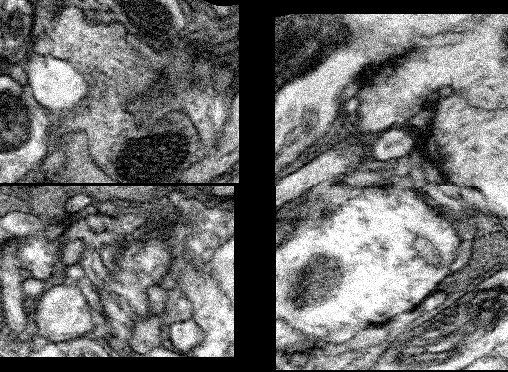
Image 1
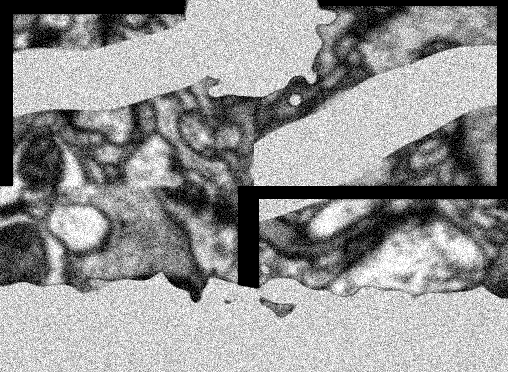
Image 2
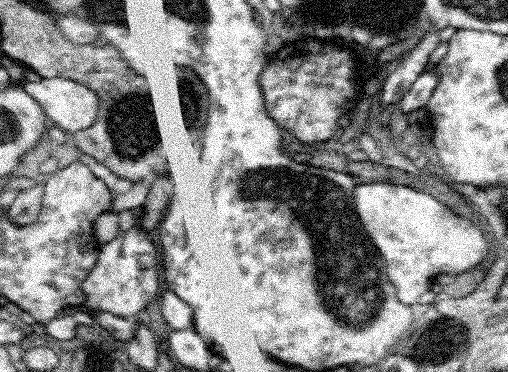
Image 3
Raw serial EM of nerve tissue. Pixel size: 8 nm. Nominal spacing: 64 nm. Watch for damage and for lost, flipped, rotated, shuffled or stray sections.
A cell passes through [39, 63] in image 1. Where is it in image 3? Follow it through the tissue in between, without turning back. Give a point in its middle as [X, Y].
[67, 102]

